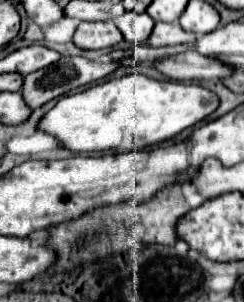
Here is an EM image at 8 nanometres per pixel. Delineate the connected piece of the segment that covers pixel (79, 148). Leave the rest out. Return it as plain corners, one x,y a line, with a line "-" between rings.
132,72
124,78
114,78
114,80
96,84
88,90
62,96
58,104
42,118
38,128
56,136
62,142
62,146
72,152
104,152
112,148
116,152
128,152
128,150
142,150
142,148
174,138
182,130
210,116
218,108
218,104
220,104
220,98
212,90
200,84
184,84
176,80
156,80
140,72

